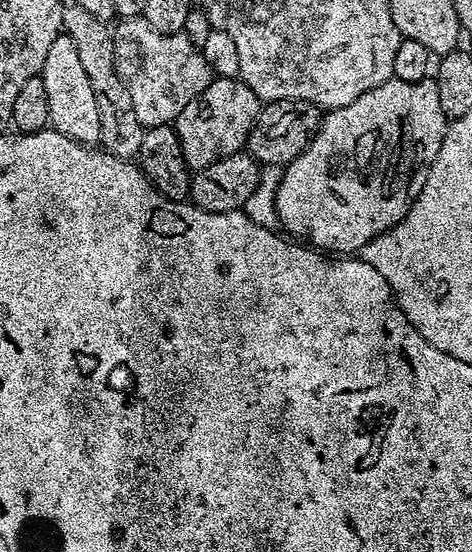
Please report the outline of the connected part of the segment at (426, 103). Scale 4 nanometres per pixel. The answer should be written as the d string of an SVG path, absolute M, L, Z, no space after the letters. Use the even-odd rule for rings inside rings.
M399 78L388 79L383 86L371 89L346 107L334 107L322 118L321 128L318 129L316 137L307 145L307 149L295 161L291 161L280 172L281 184L277 187L277 215L281 223L286 227L294 240L304 241L314 249L320 249L325 253L340 253L349 257L359 253L364 247L370 246L373 239L384 235L395 225L399 225L413 210L413 203L421 196L421 190L427 185L429 171L436 165L441 156L441 150L445 144L445 137L449 130L450 120L443 109L443 101L439 99L439 89L432 79L425 79L421 83L408 83Z

